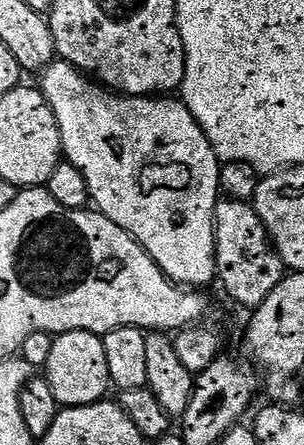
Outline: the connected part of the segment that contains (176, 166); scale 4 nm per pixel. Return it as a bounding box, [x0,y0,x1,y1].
[40,59,220,286]

